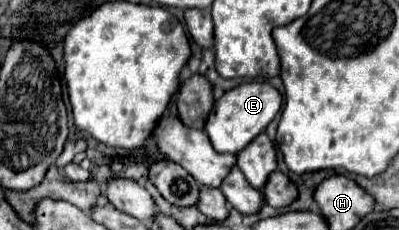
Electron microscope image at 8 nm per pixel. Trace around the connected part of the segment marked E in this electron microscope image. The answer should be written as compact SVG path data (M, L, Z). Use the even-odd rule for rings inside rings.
M247 82L227 90L219 100L215 100L215 106L205 122L205 132L211 146L221 154L241 152L275 118L281 108L281 100L281 94L267 82Z

